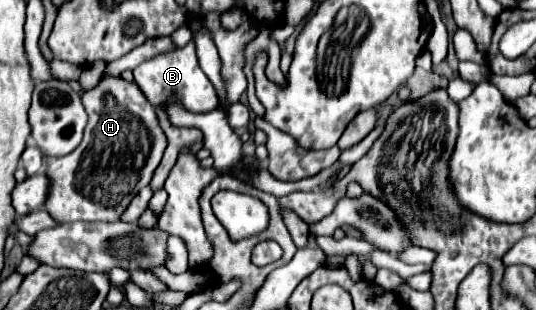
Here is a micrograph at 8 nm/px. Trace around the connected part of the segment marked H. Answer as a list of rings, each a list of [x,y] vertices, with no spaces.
[[[103,77],[97,87],[83,93],[83,105],[89,115],[85,127],[85,137],[79,147],[65,157],[47,157],[47,177],[49,193],[45,199],[47,213],[57,223],[73,221],[119,221],[131,199],[149,185],[153,171],[161,163],[167,139],[159,127],[155,107],[147,101],[135,81],[125,81],[123,77]]]

